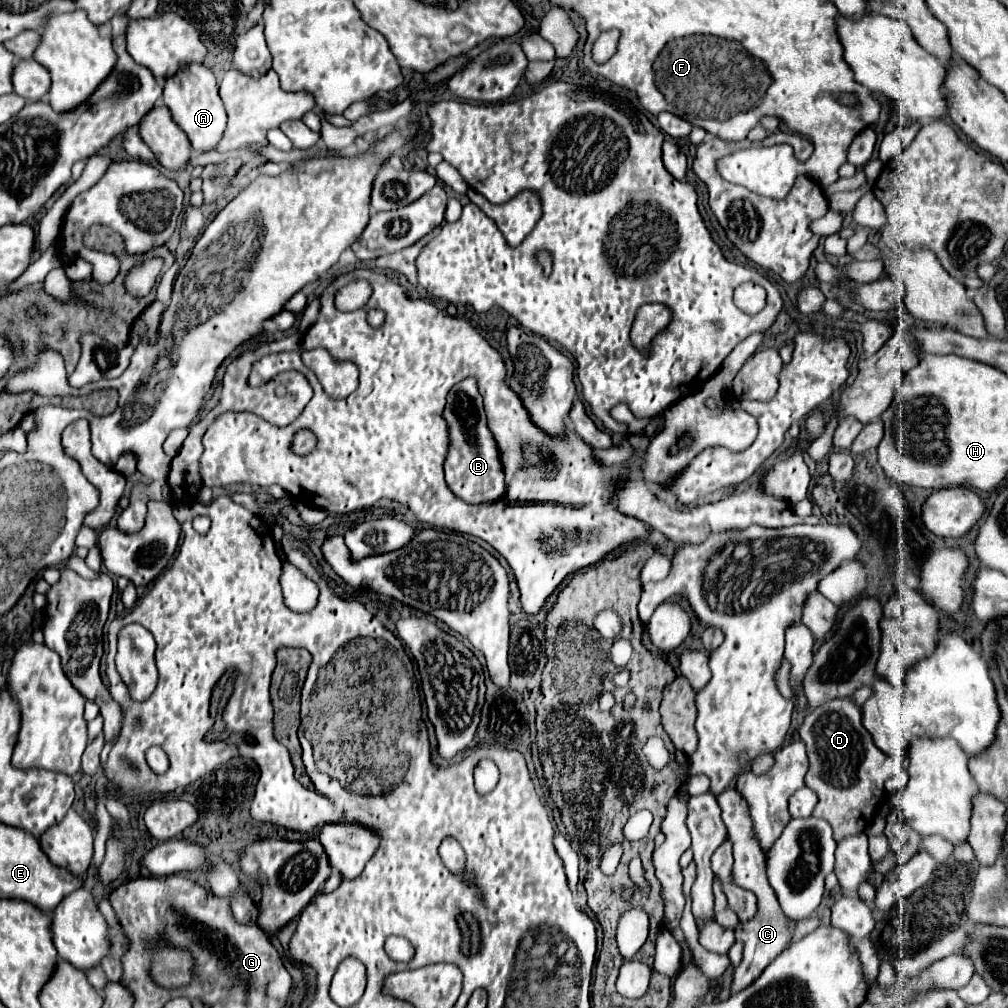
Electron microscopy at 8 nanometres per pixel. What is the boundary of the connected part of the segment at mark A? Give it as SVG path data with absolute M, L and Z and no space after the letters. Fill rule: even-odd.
M199 63L181 67L171 79L167 79L165 91L163 91L163 103L169 107L173 121L187 133L195 151L203 153L203 151L213 151L217 147L225 131L227 115L211 69Z

